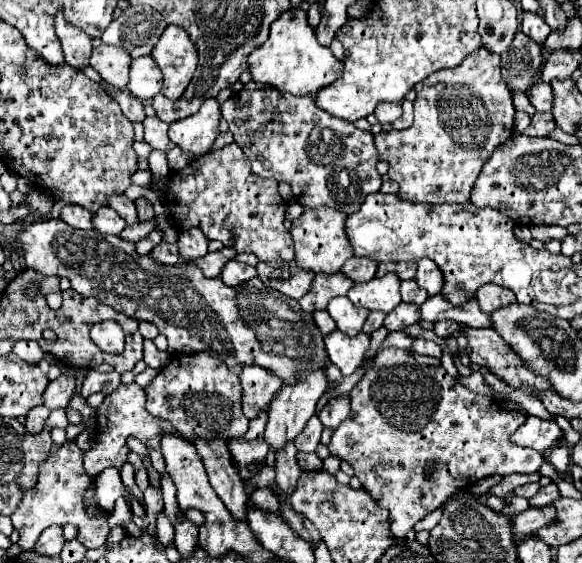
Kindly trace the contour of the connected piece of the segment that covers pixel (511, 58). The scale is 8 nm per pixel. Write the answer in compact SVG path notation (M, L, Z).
M518 31L516 39L512 41L512 47L508 47L508 51L504 51L502 55L500 69L504 75L504 83L510 89L526 91L528 83L532 83L534 75L538 73L540 63L542 59L538 43L532 43L532 37Z

